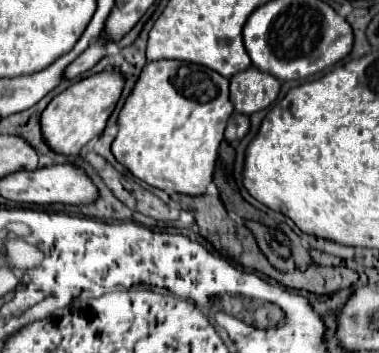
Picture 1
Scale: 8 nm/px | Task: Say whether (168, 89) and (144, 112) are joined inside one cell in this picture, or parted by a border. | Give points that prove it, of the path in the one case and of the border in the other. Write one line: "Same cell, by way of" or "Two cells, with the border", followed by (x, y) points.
Same cell, by way of (152, 97)

